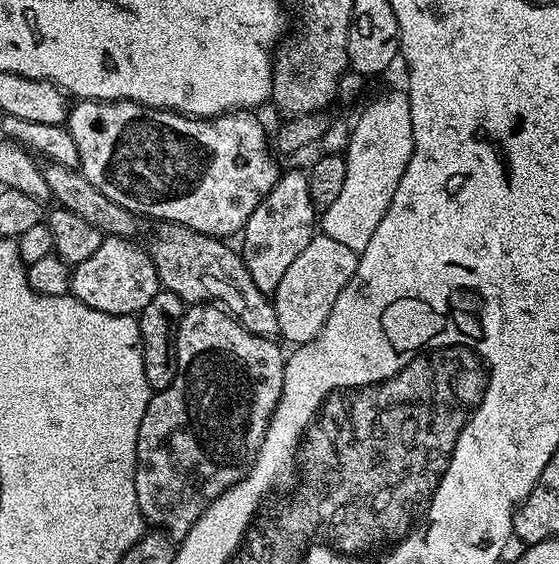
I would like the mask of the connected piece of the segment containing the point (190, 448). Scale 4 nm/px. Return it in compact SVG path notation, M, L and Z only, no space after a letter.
M215 302L203 304L189 304L185 307L184 317L178 326L178 338L176 339L176 377L166 390L155 393L146 406L146 414L142 414L142 426L138 426L138 446L136 447L136 473L134 474L134 490L138 494L138 506L145 521L157 529L163 530L179 542L198 522L198 518L209 508L227 488L234 486L243 476L248 475L248 469L256 462L256 454L260 450L260 443L268 429L270 418L280 401L282 394L282 382L284 381L284 361L286 352L276 345L275 339L259 336L246 326L236 321L231 312L220 307Z

